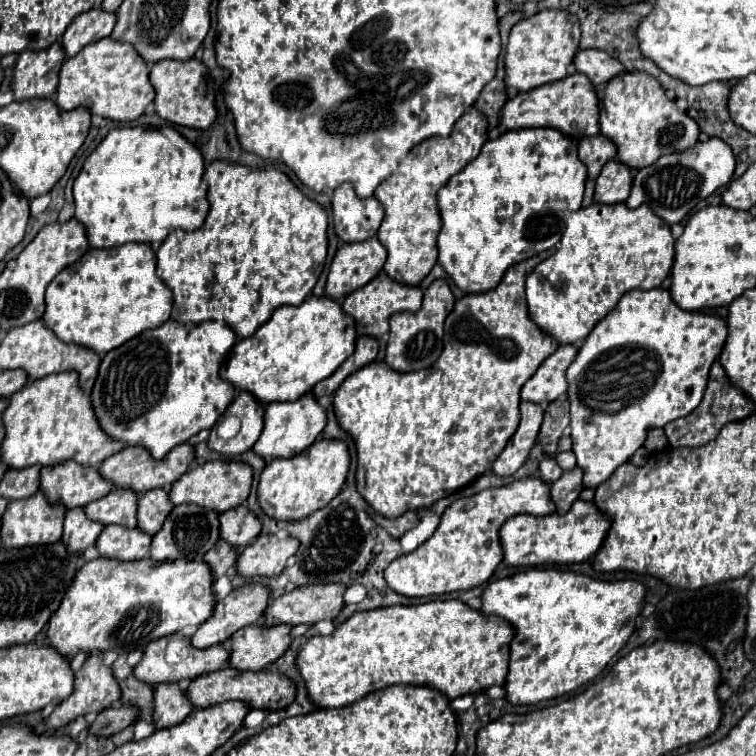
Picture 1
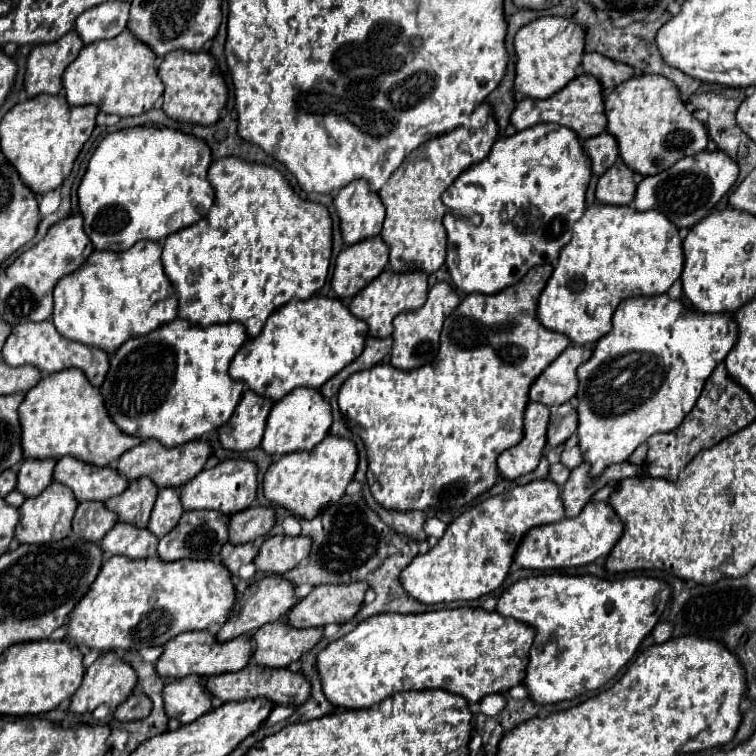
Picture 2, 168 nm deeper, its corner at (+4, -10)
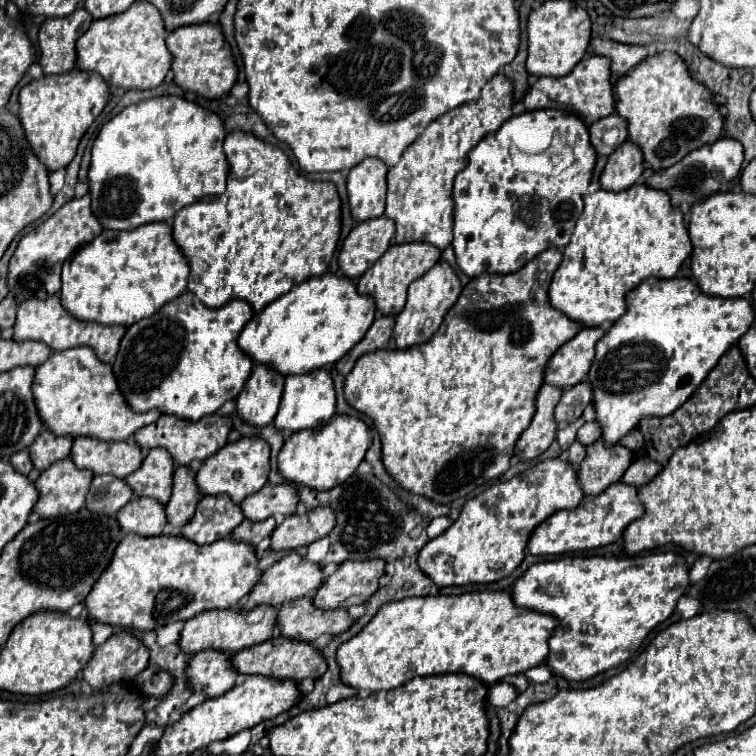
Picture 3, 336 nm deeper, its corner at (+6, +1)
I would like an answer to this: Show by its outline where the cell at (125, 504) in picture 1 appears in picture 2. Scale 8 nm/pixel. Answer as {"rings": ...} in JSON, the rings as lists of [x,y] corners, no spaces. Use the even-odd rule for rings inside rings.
{"rings":[[[140,479],[132,481],[122,495],[104,501],[104,505],[118,515],[120,523],[130,523],[144,529],[148,525],[156,495],[156,485],[150,479]]]}

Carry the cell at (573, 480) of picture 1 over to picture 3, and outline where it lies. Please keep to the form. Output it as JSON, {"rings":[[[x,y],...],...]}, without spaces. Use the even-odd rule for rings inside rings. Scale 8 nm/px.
{"rings":[[[602,440],[588,446],[588,456],[580,464],[580,484],[584,488],[584,494],[600,494],[610,484],[616,484],[622,480],[624,472],[634,460],[634,454],[620,446],[610,444],[612,448],[606,448]]]}

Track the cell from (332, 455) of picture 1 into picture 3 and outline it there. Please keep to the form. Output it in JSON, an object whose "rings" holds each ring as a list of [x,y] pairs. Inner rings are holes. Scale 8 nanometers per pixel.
{"rings":[[[334,414],[332,420],[322,428],[300,430],[292,434],[278,454],[278,470],[288,482],[306,484],[314,490],[330,490],[354,474],[354,470],[364,460],[370,444],[372,436],[364,420],[356,416]]]}

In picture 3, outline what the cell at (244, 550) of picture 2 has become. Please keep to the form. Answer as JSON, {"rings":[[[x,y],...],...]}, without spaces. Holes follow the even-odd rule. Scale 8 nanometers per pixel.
{"rings":[[[268,518],[268,520],[264,520],[264,522],[244,520],[244,522],[232,532],[232,538],[234,538],[234,540],[242,540],[242,542],[250,542],[250,544],[258,544],[262,538],[270,536],[274,528],[276,528],[276,520],[274,520],[274,518]]]}

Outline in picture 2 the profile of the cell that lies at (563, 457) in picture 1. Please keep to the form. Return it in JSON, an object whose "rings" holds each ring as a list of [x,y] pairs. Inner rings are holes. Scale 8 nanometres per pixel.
{"rings":[[[574,447],[574,449],[566,449],[566,451],[562,453],[562,459],[560,459],[560,463],[562,463],[564,467],[568,467],[568,469],[574,469],[574,467],[578,467],[578,465],[582,463],[580,449],[578,449],[578,447]]]}

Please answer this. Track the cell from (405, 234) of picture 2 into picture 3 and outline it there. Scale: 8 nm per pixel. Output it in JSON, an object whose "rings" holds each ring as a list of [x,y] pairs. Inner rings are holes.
{"rings":[[[496,74],[482,90],[480,98],[462,104],[460,108],[454,108],[452,112],[446,112],[438,120],[434,120],[424,134],[412,142],[412,146],[404,152],[400,162],[390,168],[388,172],[388,200],[386,200],[386,212],[384,216],[396,222],[396,234],[394,242],[428,242],[436,248],[444,250],[452,242],[452,216],[454,216],[454,204],[452,204],[452,184],[456,174],[466,166],[468,152],[490,132],[496,132],[510,116],[512,116],[512,96],[514,96],[514,84],[504,74]]]}

